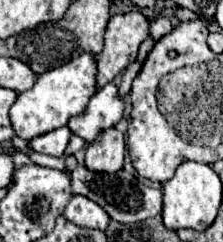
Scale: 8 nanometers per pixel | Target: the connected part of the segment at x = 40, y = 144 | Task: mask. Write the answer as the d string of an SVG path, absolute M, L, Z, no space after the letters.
M62 126L62 128L56 128L52 132L46 132L38 138L32 138L30 148L34 152L42 152L42 154L50 154L50 156L62 156L68 142L70 142L70 136L72 136L72 132L66 126Z

